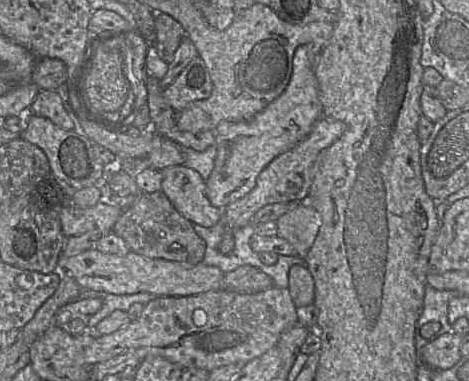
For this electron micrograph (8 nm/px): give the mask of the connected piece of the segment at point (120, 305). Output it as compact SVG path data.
M83 289L78 299L99 298L102 300L101 309L88 322L88 330L94 331L96 325L113 311L121 310L126 312L134 303L140 302L145 305L156 297L156 295L147 292L139 292L131 295L115 295L104 291Z

